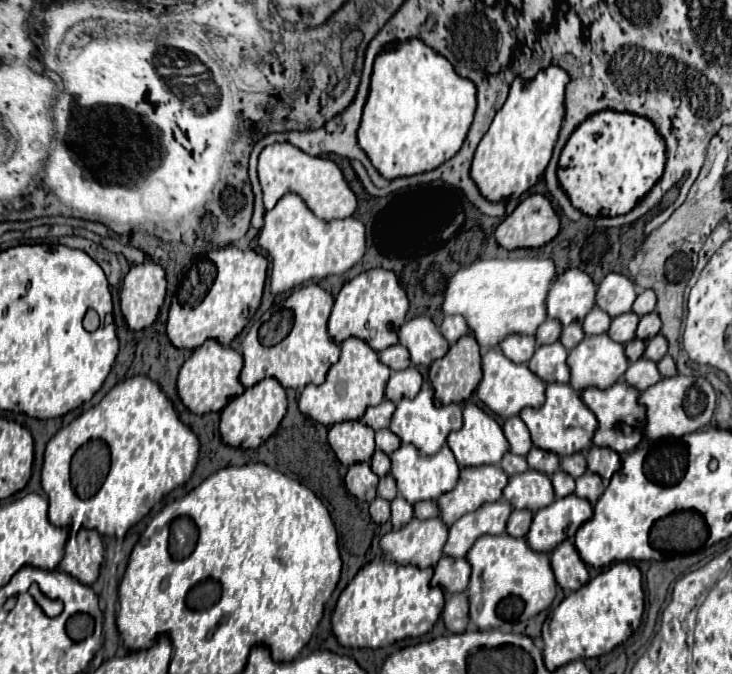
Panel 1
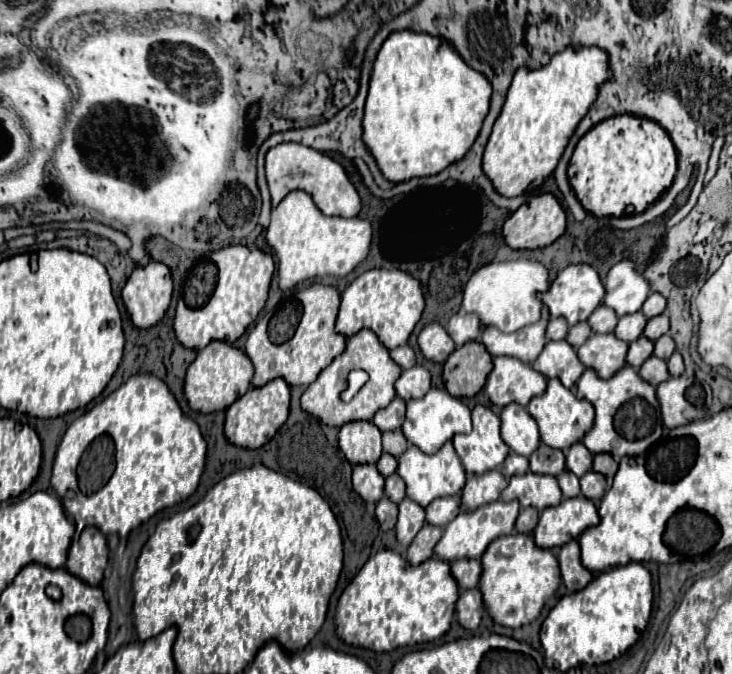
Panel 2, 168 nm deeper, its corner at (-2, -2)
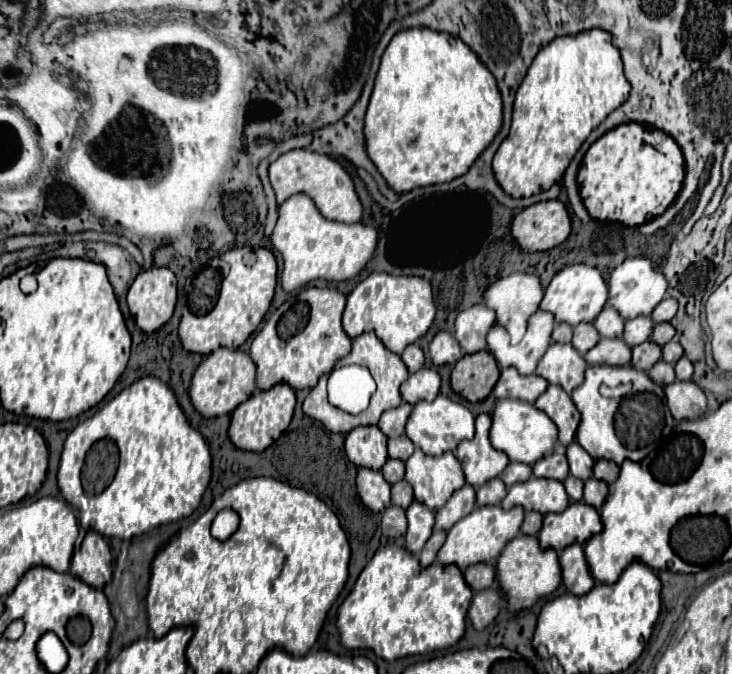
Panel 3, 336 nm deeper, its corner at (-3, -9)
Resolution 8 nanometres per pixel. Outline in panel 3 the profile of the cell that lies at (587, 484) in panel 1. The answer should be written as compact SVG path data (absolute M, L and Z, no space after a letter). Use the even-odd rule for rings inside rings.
M590 478L584 482L584 502L594 506L596 510L600 510L606 496L608 496L608 484L606 482L600 482L596 478Z

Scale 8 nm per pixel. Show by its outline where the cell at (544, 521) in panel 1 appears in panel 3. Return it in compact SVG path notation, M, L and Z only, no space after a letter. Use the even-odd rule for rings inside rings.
M572 502L564 512L544 516L538 540L542 548L554 548L560 552L570 544L584 544L600 530L602 520L598 510L584 502Z

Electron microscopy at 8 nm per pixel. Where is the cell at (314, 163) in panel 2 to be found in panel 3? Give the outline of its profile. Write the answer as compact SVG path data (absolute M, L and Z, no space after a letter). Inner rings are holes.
M304 148L290 150L290 152L282 154L276 162L270 164L270 182L276 192L278 204L282 204L290 196L302 192L314 200L320 214L328 220L354 224L354 222L360 222L360 218L362 218L362 204L354 190L352 178L336 160L332 160L326 154L318 154L318 152L304 150Z

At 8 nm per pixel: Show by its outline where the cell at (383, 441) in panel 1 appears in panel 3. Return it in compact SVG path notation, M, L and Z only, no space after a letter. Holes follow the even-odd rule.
M398 436L388 440L388 456L398 458L398 460L408 460L414 452L414 444L408 436Z

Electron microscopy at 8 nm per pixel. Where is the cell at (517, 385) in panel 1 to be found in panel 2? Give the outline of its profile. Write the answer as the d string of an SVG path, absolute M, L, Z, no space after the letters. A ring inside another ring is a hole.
M501 355L501 357L493 357L493 371L487 377L485 393L493 405L507 407L507 403L523 403L525 407L535 395L541 395L545 387L547 387L547 379L541 373L537 373L531 365L521 363L519 359Z

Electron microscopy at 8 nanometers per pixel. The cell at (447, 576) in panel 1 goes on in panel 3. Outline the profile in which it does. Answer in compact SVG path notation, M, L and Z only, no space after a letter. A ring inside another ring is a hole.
M474 564L464 570L464 578L472 590L486 590L496 584L496 564Z

